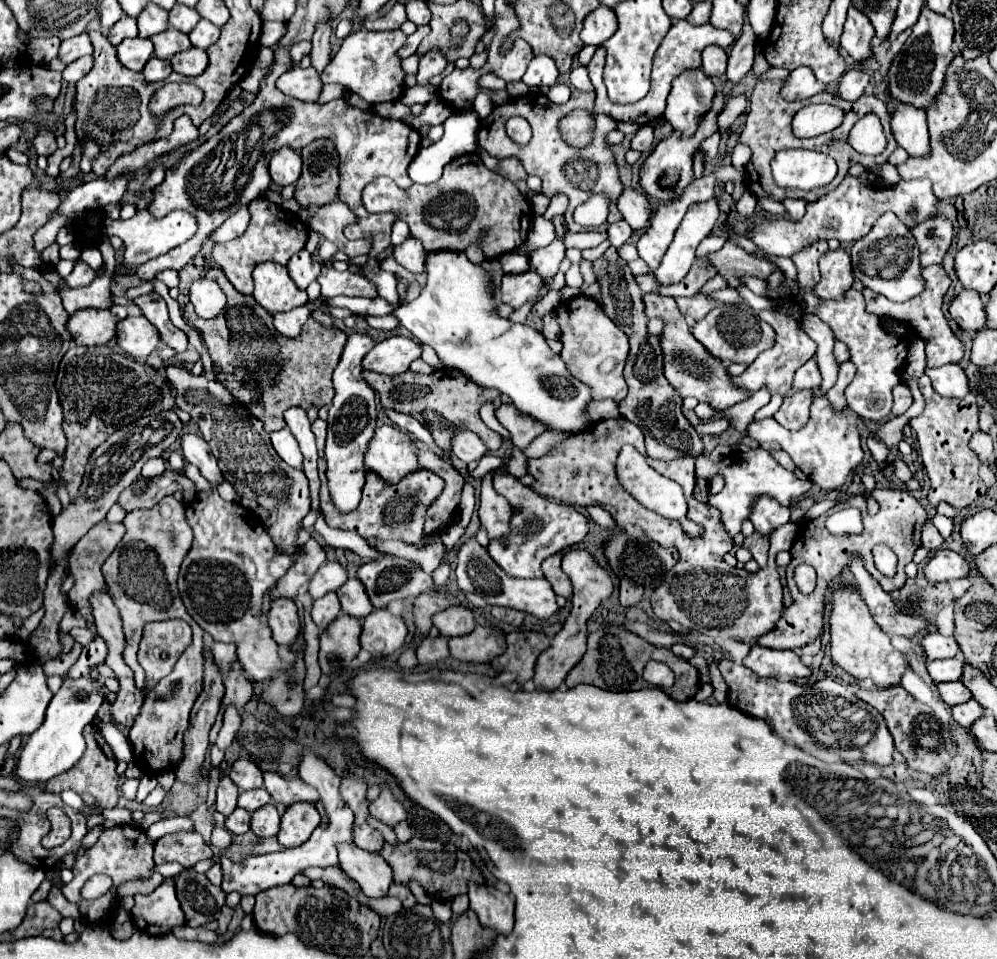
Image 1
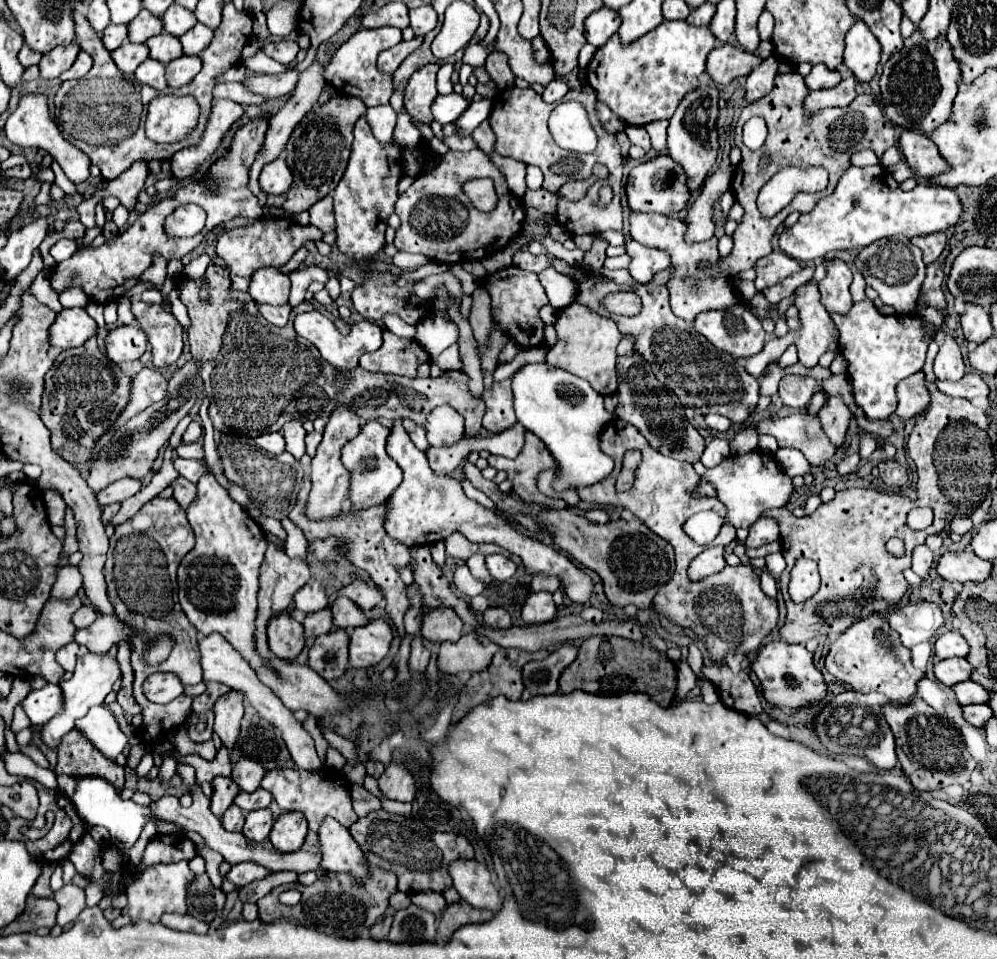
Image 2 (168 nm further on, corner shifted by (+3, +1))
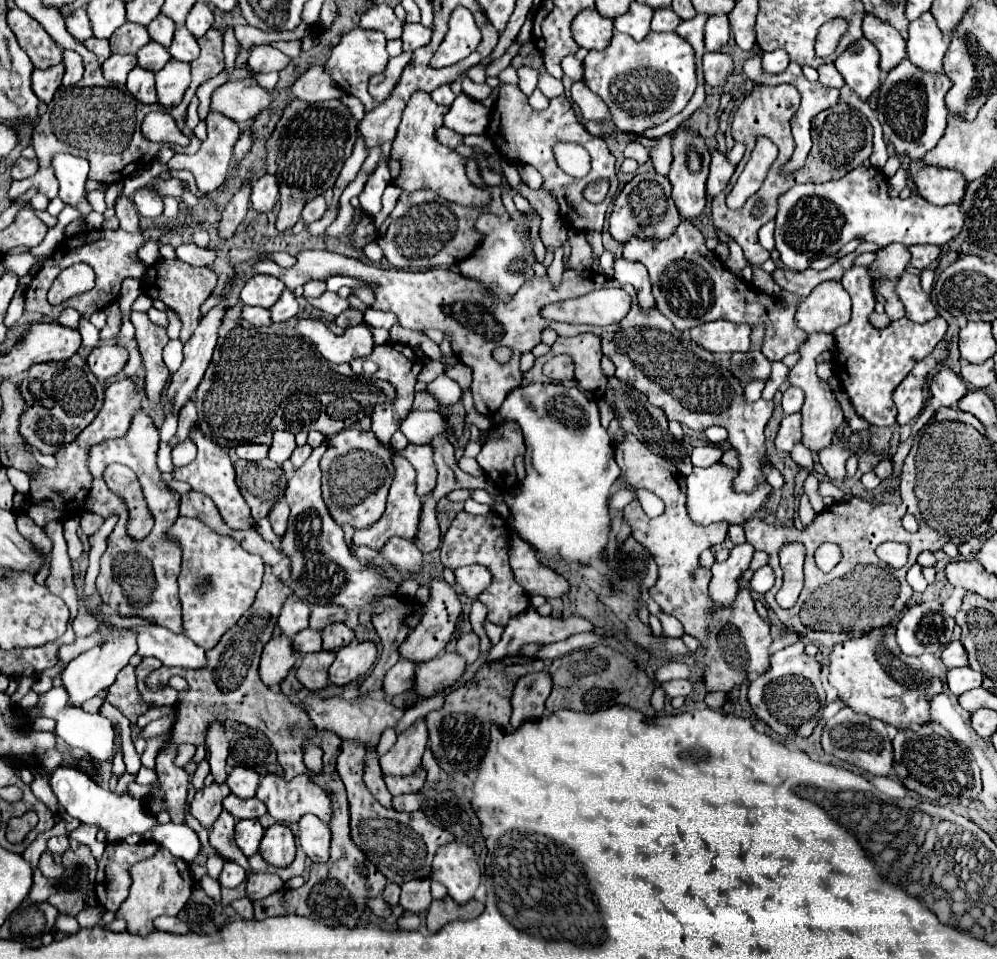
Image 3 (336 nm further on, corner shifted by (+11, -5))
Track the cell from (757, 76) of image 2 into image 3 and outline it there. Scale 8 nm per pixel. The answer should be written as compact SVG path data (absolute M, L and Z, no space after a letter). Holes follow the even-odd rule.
M783 49L771 51L771 53L763 53L763 67L767 71L781 73L783 69L787 69L787 65L789 65L789 55Z

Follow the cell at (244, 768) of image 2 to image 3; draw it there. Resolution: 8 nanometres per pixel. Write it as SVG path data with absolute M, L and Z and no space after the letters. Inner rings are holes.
M235 767L229 773L225 783L233 795L249 799L249 797L255 797L255 791L259 785L259 773L255 769L249 769L249 767Z

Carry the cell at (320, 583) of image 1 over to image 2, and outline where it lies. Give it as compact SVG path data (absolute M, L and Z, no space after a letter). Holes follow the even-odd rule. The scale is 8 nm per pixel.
M309 579L303 589L297 591L295 595L295 611L297 613L313 613L323 607L327 607L329 597L325 593L325 585L317 579Z

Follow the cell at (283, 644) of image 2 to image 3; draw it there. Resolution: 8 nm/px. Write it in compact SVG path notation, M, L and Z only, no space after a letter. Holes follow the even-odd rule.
M275 635L263 649L261 665L259 665L259 677L265 685L273 687L283 683L283 679L289 675L289 671L295 667L299 653L295 653L291 639L283 635Z

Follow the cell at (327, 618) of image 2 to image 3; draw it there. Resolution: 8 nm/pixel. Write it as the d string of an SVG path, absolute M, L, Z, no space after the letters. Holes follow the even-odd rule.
M303 629L293 637L293 647L301 653L317 653L321 649L321 631L313 631L313 629Z

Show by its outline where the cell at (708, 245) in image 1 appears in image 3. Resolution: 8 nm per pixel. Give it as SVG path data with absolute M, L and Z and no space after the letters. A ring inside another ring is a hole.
M681 223L677 233L673 233L667 241L629 241L623 249L623 259L639 261L647 267L657 309L681 331L717 319L763 325L765 335L761 351L771 361L781 361L807 341L807 333L799 329L793 319L797 307L785 307L779 297L759 293L743 277L725 269L715 253L705 247L705 237L695 225Z

